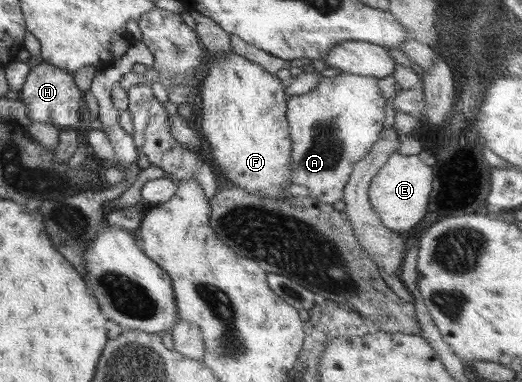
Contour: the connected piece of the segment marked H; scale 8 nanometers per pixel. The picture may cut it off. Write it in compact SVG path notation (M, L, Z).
M42 61L38 66L30 69L19 97L19 101L27 106L27 115L30 119L52 123L60 130L80 126L81 119L78 110L83 101L80 88L74 83L73 73Z

